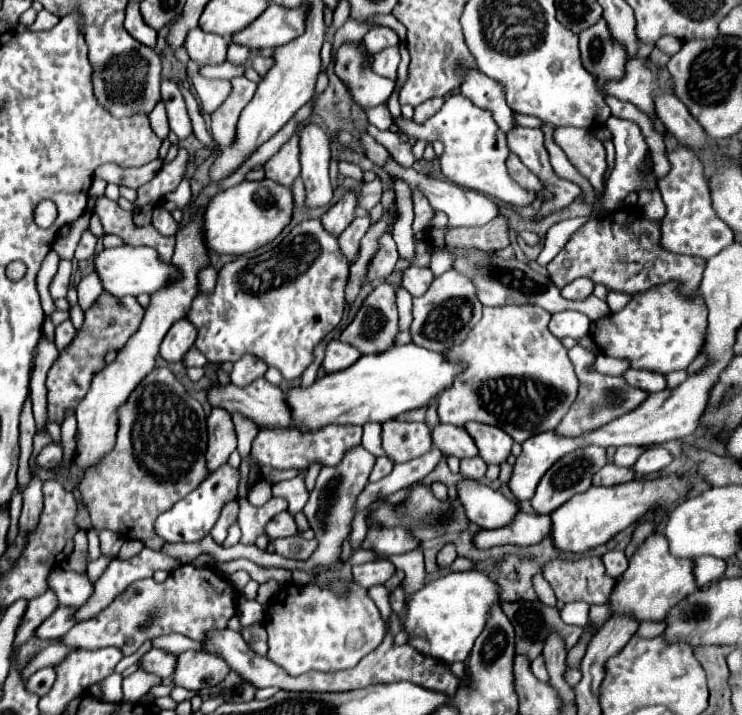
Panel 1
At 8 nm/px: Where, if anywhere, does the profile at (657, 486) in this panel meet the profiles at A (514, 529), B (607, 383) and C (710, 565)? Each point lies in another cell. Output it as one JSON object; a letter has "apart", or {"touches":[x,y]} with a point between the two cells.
{"A":{"touches":[550,526]},"B":"apart","C":"apart"}

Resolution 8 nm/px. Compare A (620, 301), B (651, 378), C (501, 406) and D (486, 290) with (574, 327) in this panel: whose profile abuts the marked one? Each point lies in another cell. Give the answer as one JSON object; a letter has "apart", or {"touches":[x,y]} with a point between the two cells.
{"A":"apart","B":"apart","C":{"touches":[549,328]},"D":{"touches":[574,310]}}

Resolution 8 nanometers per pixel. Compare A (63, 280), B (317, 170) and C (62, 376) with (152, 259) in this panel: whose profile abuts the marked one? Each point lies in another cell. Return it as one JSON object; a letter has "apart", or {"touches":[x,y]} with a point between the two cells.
{"A":"apart","B":"apart","C":{"touches":[118,297]}}

